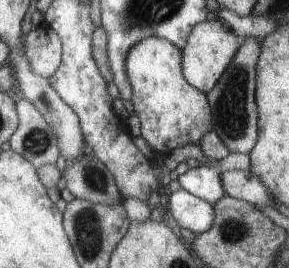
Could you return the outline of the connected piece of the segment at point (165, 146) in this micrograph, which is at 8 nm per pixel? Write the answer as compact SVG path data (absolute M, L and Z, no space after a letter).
M148 36L127 51L123 67L131 85L130 101L140 121L140 136L156 151L170 154L172 149L196 144L211 129L211 111L205 93L194 89L181 72L181 51L167 39Z

